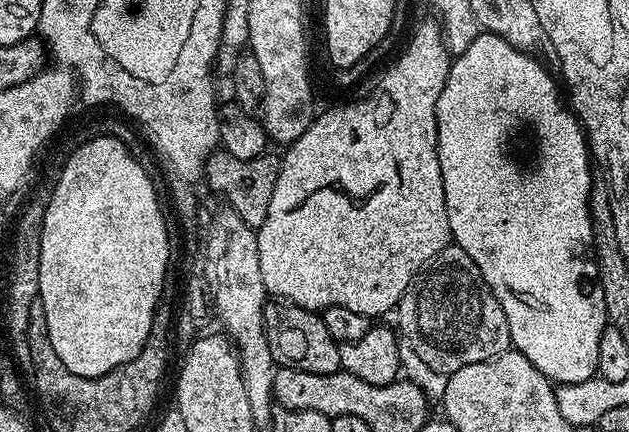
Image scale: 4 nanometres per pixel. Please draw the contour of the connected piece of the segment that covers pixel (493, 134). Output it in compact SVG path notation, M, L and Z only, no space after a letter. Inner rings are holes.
M478 33L477 39L467 48L467 52L456 55L452 59L447 76L447 84L443 84L443 92L439 96L437 105L437 155L439 168L443 172L443 192L447 204L447 220L453 233L452 241L471 260L475 260L475 268L483 276L483 280L491 288L495 300L503 308L503 316L507 316L509 341L512 349L519 351L543 376L554 384L566 386L579 384L583 380L597 374L599 360L599 336L603 336L609 321L604 308L603 288L597 281L597 263L591 257L591 247L594 245L592 216L589 211L589 200L594 197L593 170L589 139L580 118L567 105L566 99L557 91L558 79L545 71L546 63L538 60L534 55L512 47L507 40L492 33Z

